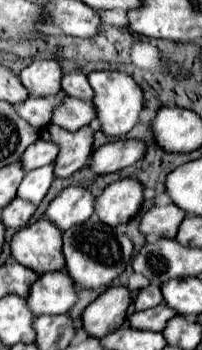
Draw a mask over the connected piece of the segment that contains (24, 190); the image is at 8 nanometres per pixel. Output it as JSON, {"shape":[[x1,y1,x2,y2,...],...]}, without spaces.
{"shape":[[54,164,30,170,18,188,18,196,32,204,40,204,52,182,54,182]]}

